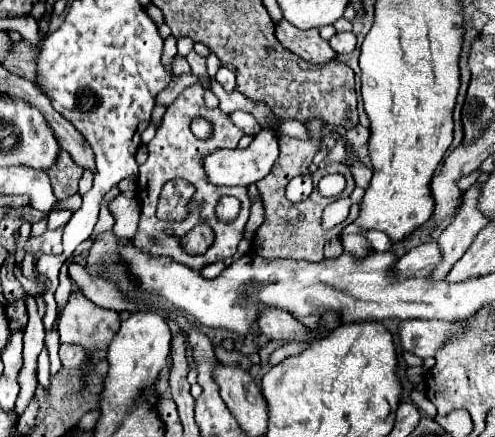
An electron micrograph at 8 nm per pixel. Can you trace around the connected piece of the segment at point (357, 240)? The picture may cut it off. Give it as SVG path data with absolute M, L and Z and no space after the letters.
M358 233L344 234L340 239L342 239L344 251L348 251L348 253L352 253L356 257L364 257L368 253L368 249L370 249L370 243L366 241L364 235Z

